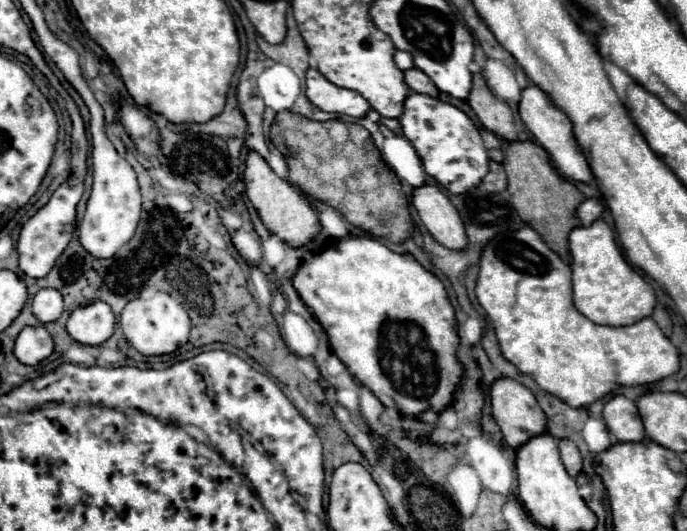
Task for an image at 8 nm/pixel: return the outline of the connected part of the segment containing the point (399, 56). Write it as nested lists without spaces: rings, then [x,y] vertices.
[[[398,50],[398,52],[394,54],[394,62],[396,62],[396,66],[398,66],[400,70],[410,70],[410,68],[414,68],[412,54],[410,54],[410,52],[404,52],[404,50]]]

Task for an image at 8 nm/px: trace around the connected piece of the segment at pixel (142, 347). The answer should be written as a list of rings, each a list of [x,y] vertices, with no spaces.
[[[156,292],[152,298],[136,298],[130,304],[126,304],[122,316],[120,316],[120,326],[124,330],[124,336],[128,342],[144,356],[154,356],[154,354],[170,354],[178,346],[188,342],[188,334],[192,328],[190,316],[186,310],[166,292]]]

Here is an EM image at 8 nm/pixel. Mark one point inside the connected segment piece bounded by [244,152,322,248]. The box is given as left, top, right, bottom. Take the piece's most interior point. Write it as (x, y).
(285, 212)

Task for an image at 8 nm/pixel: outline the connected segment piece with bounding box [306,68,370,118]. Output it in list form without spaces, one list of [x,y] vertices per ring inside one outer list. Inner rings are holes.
[[[316,68],[306,72],[306,96],[324,112],[336,112],[352,118],[362,118],[370,112],[370,104],[362,94],[332,84]]]

